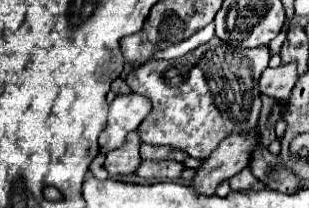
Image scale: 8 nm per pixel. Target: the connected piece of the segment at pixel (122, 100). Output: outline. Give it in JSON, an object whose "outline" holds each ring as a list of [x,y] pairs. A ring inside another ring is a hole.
{"outline":[[[137,93],[117,95],[109,107],[107,127],[99,135],[101,153],[109,153],[111,149],[121,147],[125,143],[125,137],[139,127],[139,123],[147,117],[149,111],[151,101],[147,97]]]}

